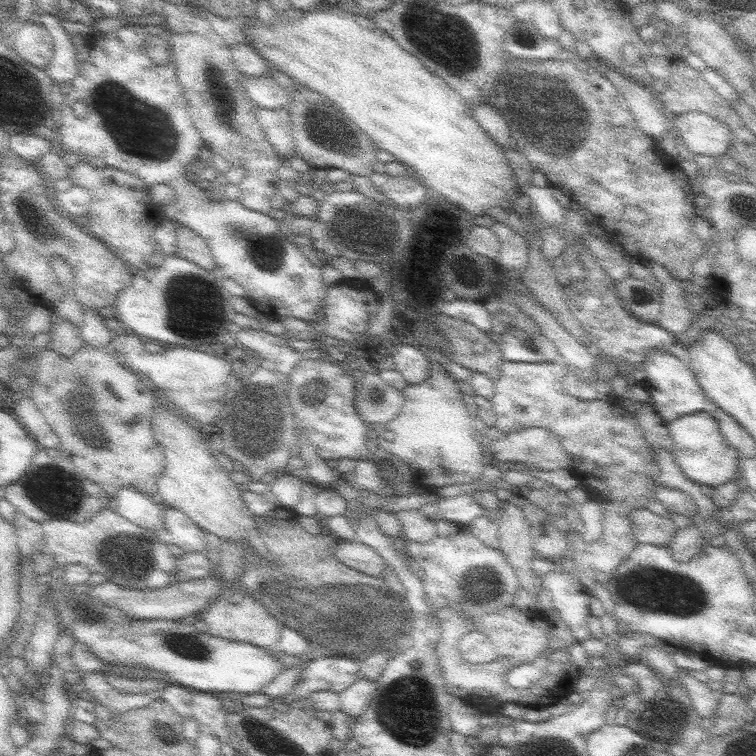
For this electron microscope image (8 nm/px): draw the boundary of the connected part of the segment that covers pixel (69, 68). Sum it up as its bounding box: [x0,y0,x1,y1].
[39,12,79,86]

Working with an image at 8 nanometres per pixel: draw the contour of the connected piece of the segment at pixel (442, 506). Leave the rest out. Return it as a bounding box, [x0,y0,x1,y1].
[433,494,487,528]

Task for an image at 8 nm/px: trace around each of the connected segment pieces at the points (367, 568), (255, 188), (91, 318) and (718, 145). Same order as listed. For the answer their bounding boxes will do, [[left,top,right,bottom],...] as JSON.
[[335,540,385,578],[161,2,281,214],[79,308,115,348],[669,112,733,158]]

